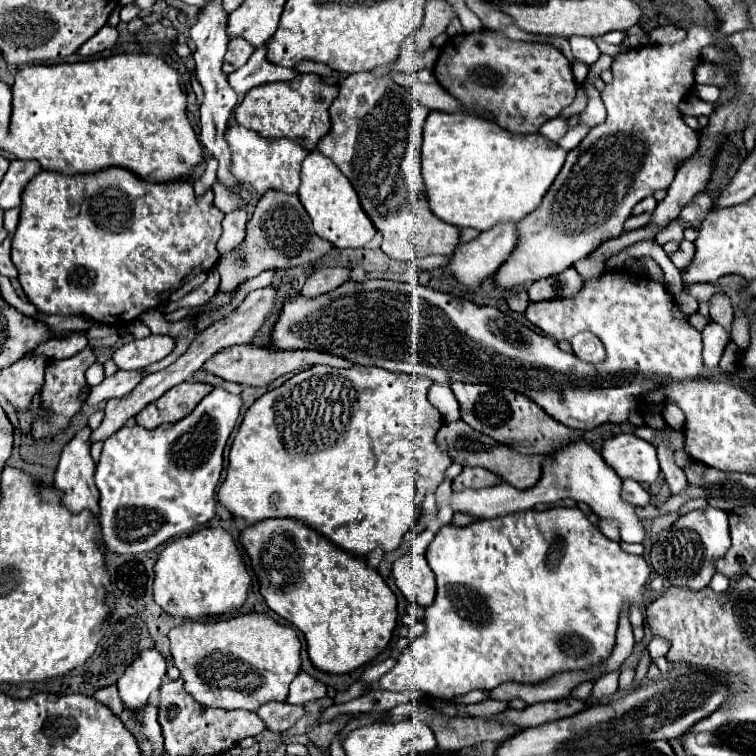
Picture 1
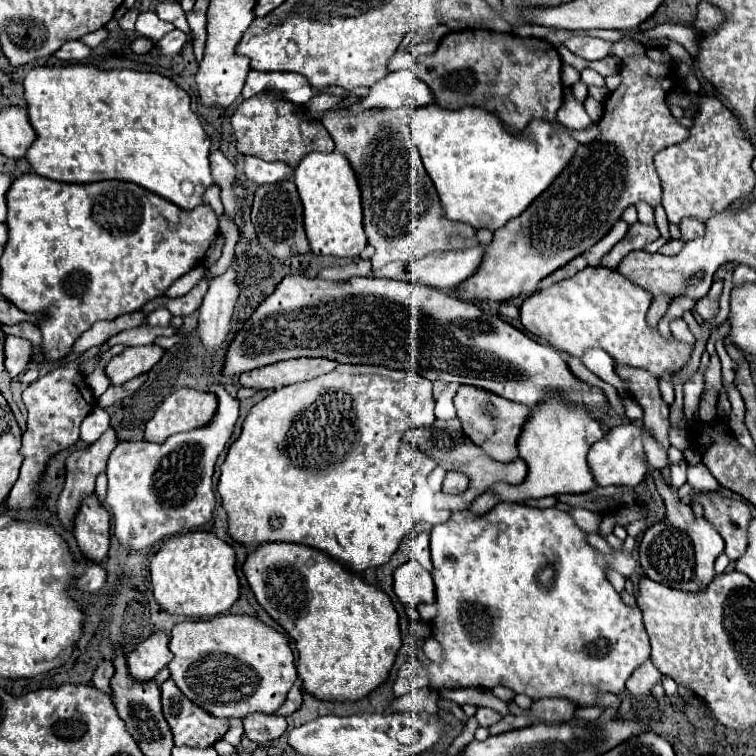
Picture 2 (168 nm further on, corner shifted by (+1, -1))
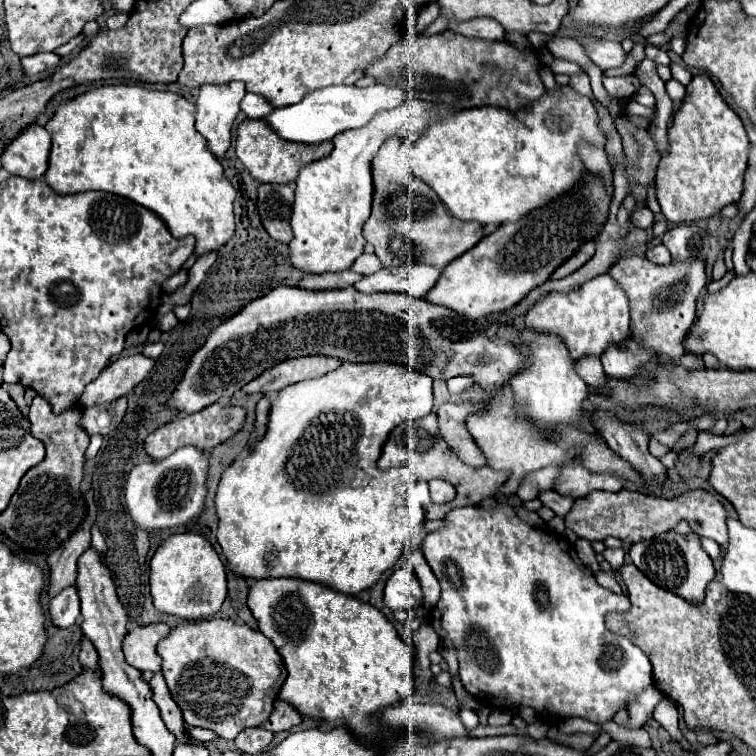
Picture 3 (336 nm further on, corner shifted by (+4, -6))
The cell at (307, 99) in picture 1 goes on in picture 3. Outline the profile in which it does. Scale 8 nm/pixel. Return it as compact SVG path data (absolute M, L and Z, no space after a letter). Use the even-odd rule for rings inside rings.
M245 118L237 126L237 140L235 140L235 154L243 162L243 166L251 172L251 176L259 182L273 182L273 184L287 184L293 182L303 166L309 162L315 162L319 158L325 158L331 154L333 142L323 144L299 144L299 142L287 142L281 136L277 136L275 130L265 120L259 118Z

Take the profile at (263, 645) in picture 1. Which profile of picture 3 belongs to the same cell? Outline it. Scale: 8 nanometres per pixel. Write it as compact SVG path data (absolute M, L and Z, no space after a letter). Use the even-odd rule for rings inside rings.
M209 618L199 622L183 622L175 626L167 638L163 638L157 646L159 656L163 658L163 676L167 686L173 694L173 700L183 710L183 718L189 726L209 728L217 732L225 740L235 740L241 728L261 726L269 720L273 712L273 704L279 696L279 690L285 682L287 670L283 658L275 650L273 642L263 636L261 632L249 628L247 624L223 620L223 618Z

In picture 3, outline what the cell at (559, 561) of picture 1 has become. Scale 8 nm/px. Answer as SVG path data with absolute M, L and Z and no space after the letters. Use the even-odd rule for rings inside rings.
M497 504L497 506L491 506L491 508L469 506L469 508L451 510L445 516L445 526L427 534L427 538L423 540L423 556L425 556L427 564L431 566L433 574L437 576L437 580L441 584L441 600L435 606L431 624L433 624L433 628L437 628L435 632L439 634L441 640L451 640L453 642L453 648L455 648L457 660L459 660L459 678L461 678L461 682L463 682L463 686L469 694L471 694L471 686L473 686L473 688L477 688L485 694L491 694L495 698L503 698L505 702L531 706L537 712L551 712L551 714L557 714L557 716L563 716L563 718L579 716L579 718L591 720L595 724L601 724L601 722L611 720L617 710L626 709L629 702L643 688L647 688L647 684L653 682L652 666L649 658L643 654L643 650L637 648L625 636L619 636L619 646L617 646L617 634L613 634L605 624L605 616L609 612L629 612L631 610L629 598L625 594L613 594L611 590L605 590L603 586L599 586L595 576L589 570L585 572L585 568L571 558L569 550L565 550L561 546L559 536L555 536L547 530L529 526L527 522L523 522L517 516L517 510L513 506Z

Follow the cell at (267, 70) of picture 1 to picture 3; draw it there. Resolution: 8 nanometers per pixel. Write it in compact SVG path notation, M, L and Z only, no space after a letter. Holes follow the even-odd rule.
M247 92L245 98L241 100L241 110L249 116L249 118L265 118L267 112L271 112L271 108L275 108L265 96L261 94L253 94L253 92Z

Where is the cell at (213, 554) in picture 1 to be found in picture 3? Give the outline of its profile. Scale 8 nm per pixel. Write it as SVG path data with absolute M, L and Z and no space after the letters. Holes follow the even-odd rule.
M197 532L173 534L157 548L151 558L149 586L155 608L183 620L211 618L227 598L225 566L211 542Z

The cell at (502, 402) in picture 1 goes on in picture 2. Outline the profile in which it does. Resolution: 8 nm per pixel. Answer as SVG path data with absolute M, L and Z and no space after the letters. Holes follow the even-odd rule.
M460 385L456 397L454 397L454 407L456 407L456 417L462 423L462 431L466 433L466 437L476 443L478 447L482 447L482 451L502 463L508 463L512 459L518 457L518 449L516 449L516 441L518 435L522 431L524 421L530 415L530 409L522 403L514 403L508 401L500 395L494 395L490 391L478 389L478 387L470 387L470 385Z

